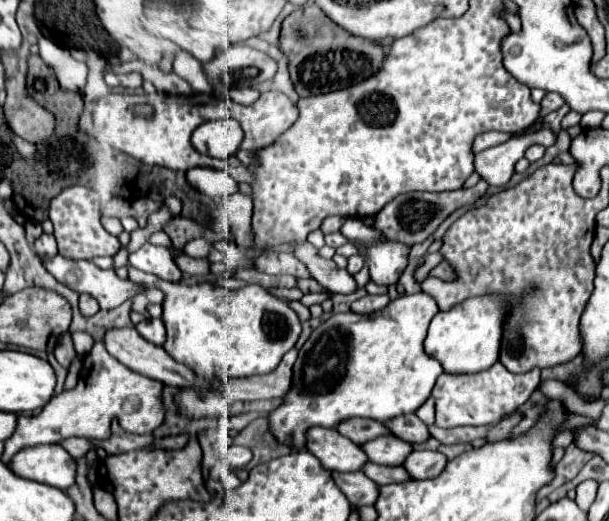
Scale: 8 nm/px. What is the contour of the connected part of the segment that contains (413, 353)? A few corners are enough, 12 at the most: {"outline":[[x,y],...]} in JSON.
{"outline":[[437,301],[331,313],[293,367],[271,433],[383,423],[427,401]]}

